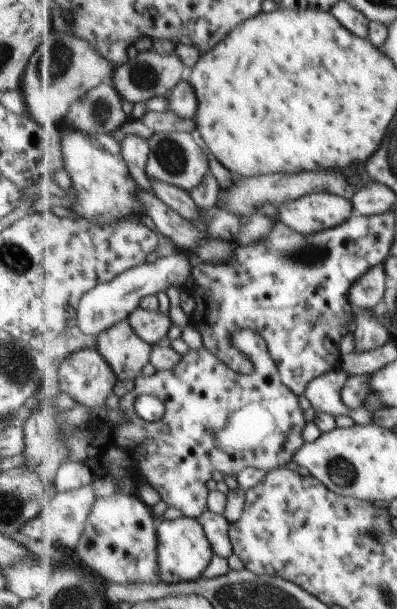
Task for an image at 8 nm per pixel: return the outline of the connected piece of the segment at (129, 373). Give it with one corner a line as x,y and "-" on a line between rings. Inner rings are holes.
127,320
97,337
97,348
112,366
118,380
135,381
143,368
151,363
152,345
136,333

